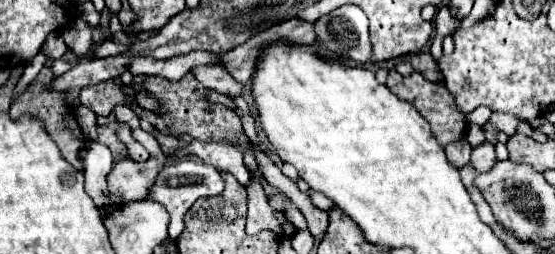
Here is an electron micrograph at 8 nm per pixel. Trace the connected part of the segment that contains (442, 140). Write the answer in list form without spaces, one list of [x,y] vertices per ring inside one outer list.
[[[395,69],[389,71],[389,79],[387,79],[387,87],[391,93],[395,93],[399,99],[405,99],[407,103],[411,103],[423,117],[425,121],[431,125],[431,133],[433,137],[437,139],[437,143],[441,147],[445,147],[447,143],[453,143],[453,141],[459,141],[461,135],[465,133],[467,129],[467,123],[465,123],[465,115],[461,111],[457,111],[457,105],[453,103],[453,97],[449,95],[447,87],[441,85],[441,83],[431,83],[427,79],[423,79],[423,75],[419,71],[415,71],[413,75],[409,77],[403,77],[399,75]]]

